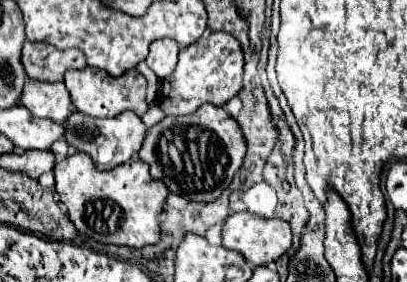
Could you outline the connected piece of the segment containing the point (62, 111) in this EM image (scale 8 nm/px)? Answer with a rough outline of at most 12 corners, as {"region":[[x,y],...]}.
{"region":[[28,79],[20,103],[36,117],[72,113],[64,83]]}

